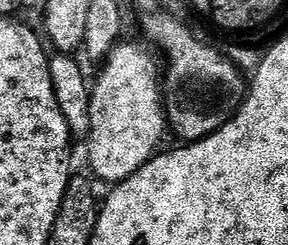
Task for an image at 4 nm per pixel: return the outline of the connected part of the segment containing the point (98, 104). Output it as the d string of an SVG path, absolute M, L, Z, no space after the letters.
M118 43L100 69L100 77L96 84L94 80L90 88L90 126L86 135L88 160L96 171L97 181L105 180L108 186L115 186L121 180L130 178L130 174L134 174L145 162L157 155L161 147L160 139L166 133L166 100L162 93L161 69L160 72L156 69L155 58L140 44Z

